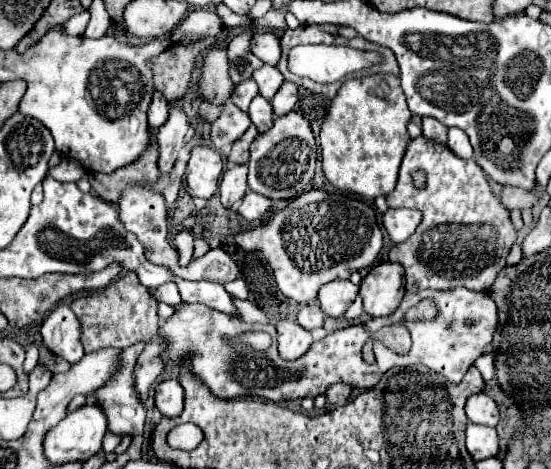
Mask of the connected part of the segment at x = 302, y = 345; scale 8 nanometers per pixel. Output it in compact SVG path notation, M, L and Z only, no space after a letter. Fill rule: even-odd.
M282 319L276 323L278 329L278 351L284 359L294 361L312 345L310 331L304 331L296 321Z

